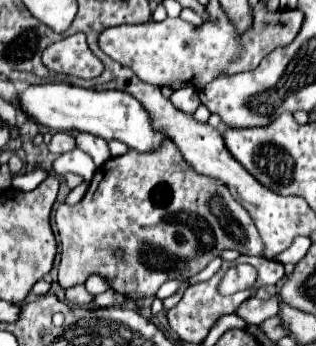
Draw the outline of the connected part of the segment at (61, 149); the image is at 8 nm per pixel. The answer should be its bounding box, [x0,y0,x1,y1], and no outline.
[47,133,75,155]

